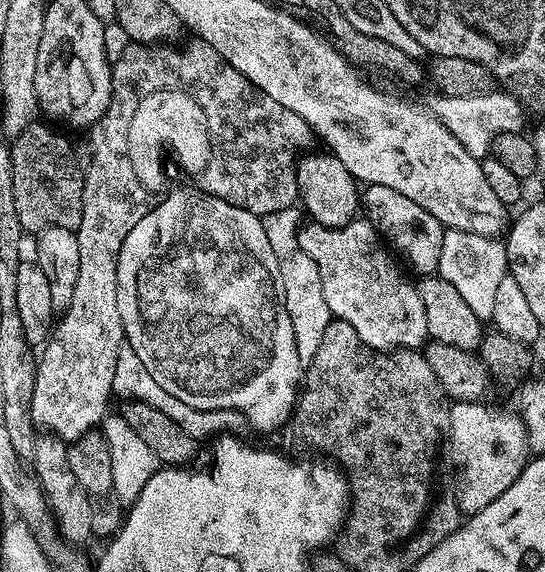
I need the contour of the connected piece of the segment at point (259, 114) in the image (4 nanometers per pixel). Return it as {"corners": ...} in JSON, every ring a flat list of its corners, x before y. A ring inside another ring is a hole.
{"corners":[[193,39,193,42,184,49,136,43,129,43,126,46,111,65,113,90,107,111,91,129,93,149,91,145,89,170,83,187,83,219,81,226,75,231,79,239,79,279,75,279,71,307,60,318,49,340,40,350,35,391,31,399,29,420,38,430,52,435,62,443,75,442,85,434,94,432,104,422,110,412,109,397,114,396,115,359,119,359,119,350,126,344,123,323,119,315,119,291,117,290,119,251,123,247,123,239,131,235,131,227,135,227,135,223,139,223,139,219,143,219,143,215,147,215,155,204,154,194,139,181,128,155,128,128,131,126,135,111,139,108,139,103,145,102,151,92,169,89,183,89,195,95,199,103,205,107,211,123,213,153,203,173,189,175,188,184,201,193,209,193,235,207,243,207,260,218,267,216,271,211,291,209,298,204,299,154,308,150,312,146,309,144,315,141,313,128,303,119,299,119,295,111,287,111,287,107,275,103,271,95,259,91,259,87,255,87,243,75,239,75,239,71,235,71,235,67,231,67,231,63,224,61,219,51,215,51,215,47,211,47,205,41]]}

